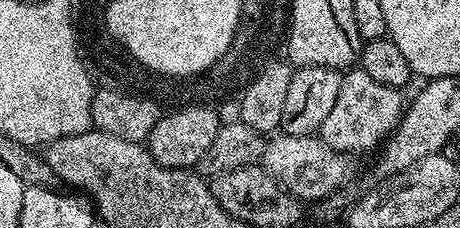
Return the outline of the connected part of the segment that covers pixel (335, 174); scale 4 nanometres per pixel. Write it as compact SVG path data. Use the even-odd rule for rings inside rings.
M279 132L266 142L266 150L260 162L263 169L303 203L321 203L325 197L339 192L350 177L351 158L338 153L322 142L321 136L288 135Z

